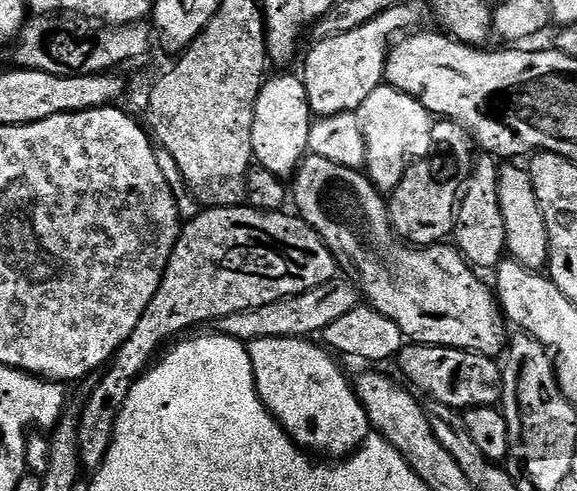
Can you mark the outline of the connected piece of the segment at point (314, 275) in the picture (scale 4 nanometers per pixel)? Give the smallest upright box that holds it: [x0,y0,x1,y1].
[78,204,336,472]

